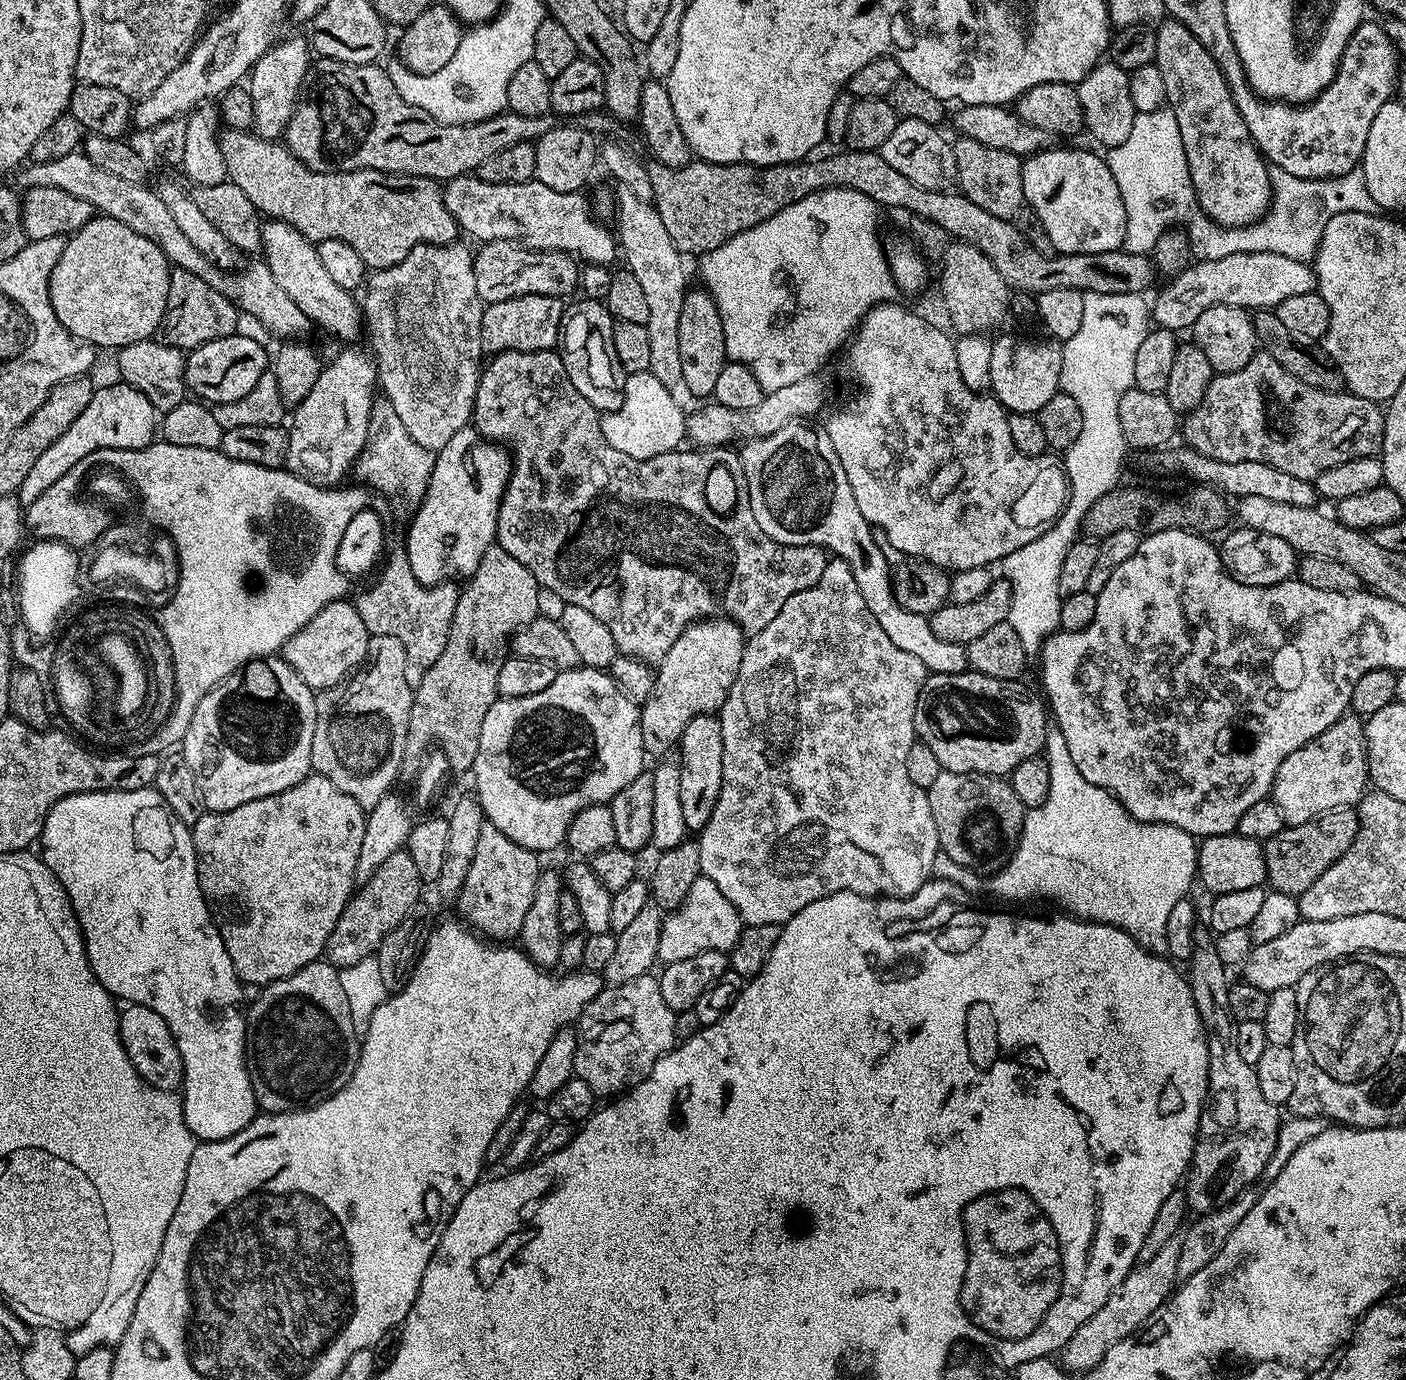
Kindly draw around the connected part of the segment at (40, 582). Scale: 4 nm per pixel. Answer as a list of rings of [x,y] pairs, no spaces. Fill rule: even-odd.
[[[35,541],[24,554],[18,571],[17,595],[20,598],[20,614],[33,637],[50,635],[56,628],[60,616],[80,598],[79,553],[60,541]]]

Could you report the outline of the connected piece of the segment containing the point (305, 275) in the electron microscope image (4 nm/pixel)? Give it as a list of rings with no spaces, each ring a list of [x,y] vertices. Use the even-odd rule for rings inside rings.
[[[268,220],[260,230],[260,246],[263,263],[267,264],[270,274],[278,281],[278,286],[290,294],[290,299],[313,325],[325,328],[340,340],[352,340],[362,332],[362,308],[351,291],[338,282],[333,282],[330,274],[318,258],[318,250],[311,240],[307,240],[298,230],[280,220]]]

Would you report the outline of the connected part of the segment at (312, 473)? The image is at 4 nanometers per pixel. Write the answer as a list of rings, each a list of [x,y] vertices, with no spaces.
[[[340,352],[329,364],[327,361],[320,369],[318,382],[314,382],[314,390],[291,409],[286,467],[306,482],[339,485],[364,449],[374,399],[372,388],[374,392],[378,384],[373,357],[364,352]]]

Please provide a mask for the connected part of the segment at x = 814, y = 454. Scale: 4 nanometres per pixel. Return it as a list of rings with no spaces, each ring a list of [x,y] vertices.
[[[811,423],[787,424],[782,430],[774,430],[774,434],[747,441],[744,449],[739,449],[754,522],[778,542],[794,546],[813,544],[844,560],[854,574],[854,582],[858,582],[858,590],[862,590],[862,598],[866,598],[870,614],[874,614],[890,642],[894,642],[898,650],[914,654],[929,673],[969,671],[965,645],[938,638],[934,630],[930,630],[928,617],[914,614],[914,610],[906,610],[898,602],[892,589],[893,569],[888,568],[889,553],[879,539],[872,537],[872,525],[862,518],[862,510],[858,510],[854,490],[850,490],[850,478],[846,478],[846,470],[842,470],[842,462],[838,462],[830,434],[823,427],[812,429],[808,424]]]

